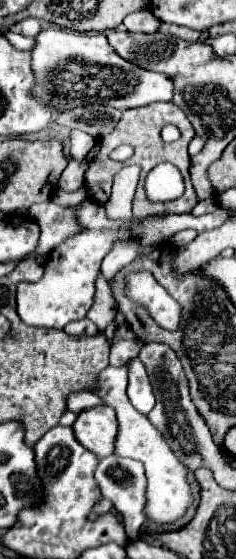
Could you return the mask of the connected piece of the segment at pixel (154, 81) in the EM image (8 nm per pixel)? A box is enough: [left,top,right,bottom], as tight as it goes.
[33,25,173,112]

